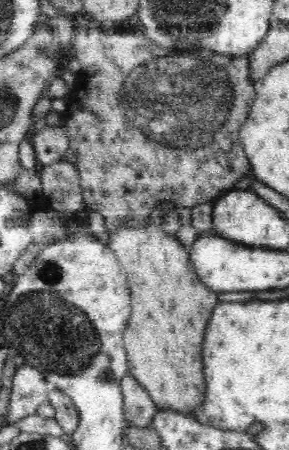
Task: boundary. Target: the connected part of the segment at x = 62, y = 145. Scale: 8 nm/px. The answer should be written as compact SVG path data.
M63 124L46 126L36 132L31 144L35 150L37 167L58 162L70 148L68 129Z

